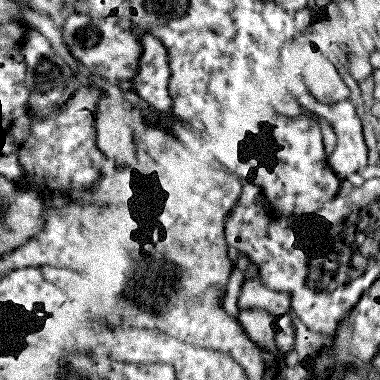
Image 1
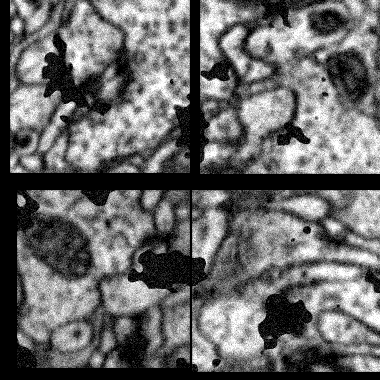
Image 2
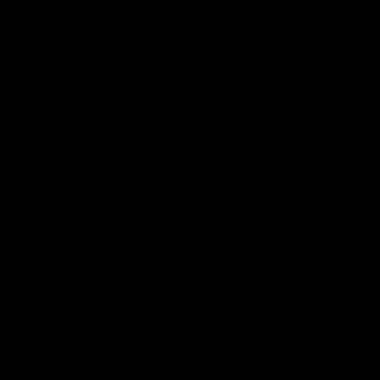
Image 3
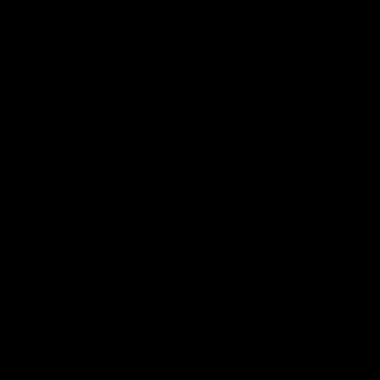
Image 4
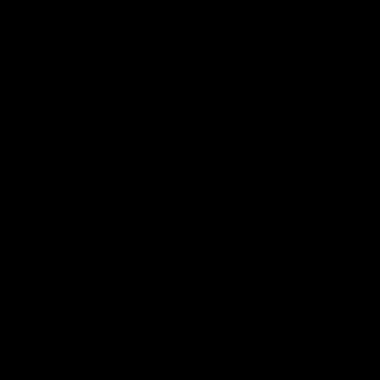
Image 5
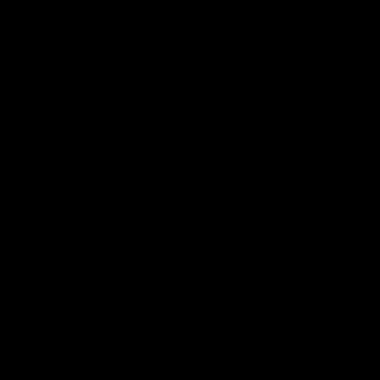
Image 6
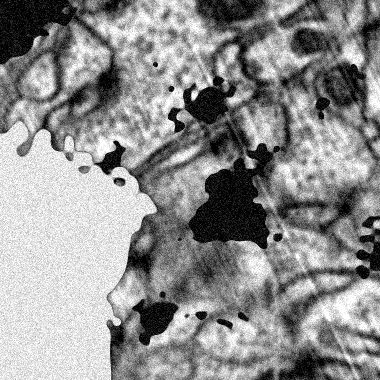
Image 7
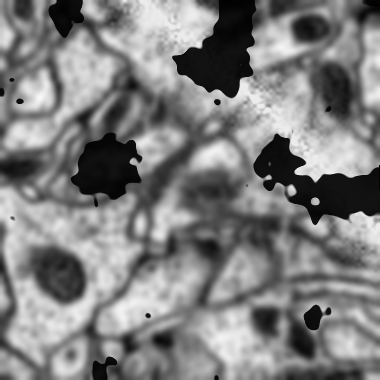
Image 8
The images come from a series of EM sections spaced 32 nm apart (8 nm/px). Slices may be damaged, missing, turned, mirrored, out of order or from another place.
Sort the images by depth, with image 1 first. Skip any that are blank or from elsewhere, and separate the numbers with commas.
1, 7, 2, 8

